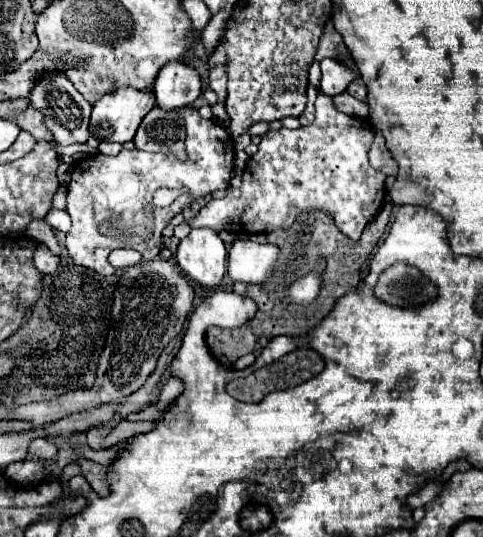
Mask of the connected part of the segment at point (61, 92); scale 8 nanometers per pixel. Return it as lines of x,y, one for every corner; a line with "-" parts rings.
45,71
35,81
29,101
39,113
43,113
43,121
59,145
85,143
89,139
87,127
89,127
89,115
91,115
91,103
71,85
71,81
61,71

